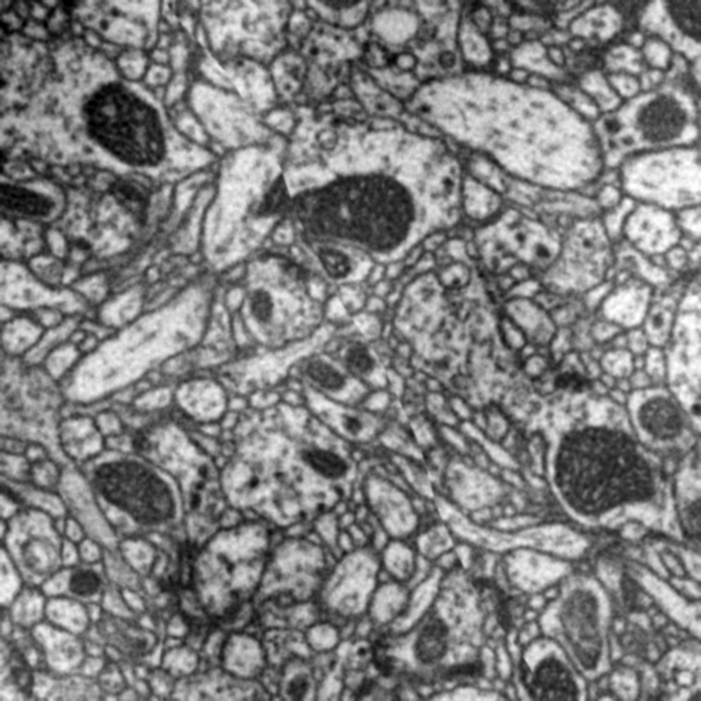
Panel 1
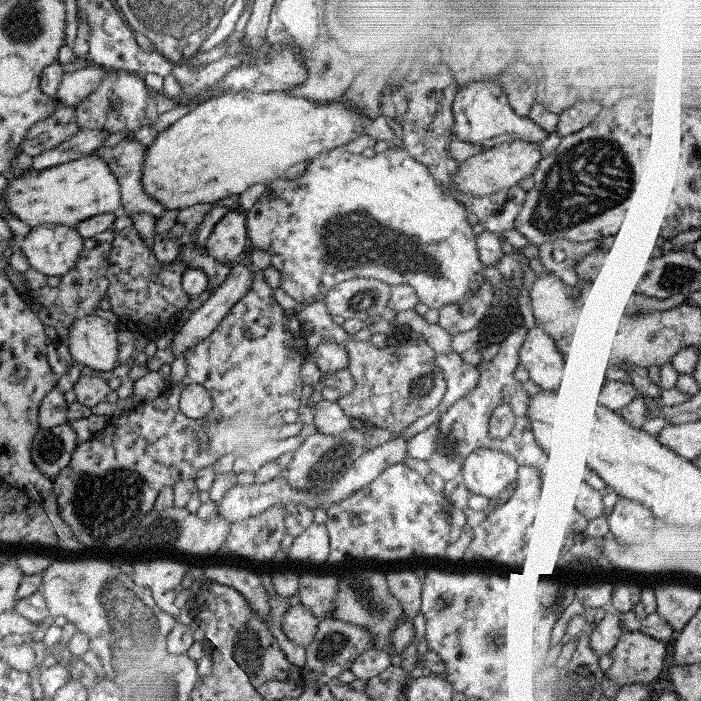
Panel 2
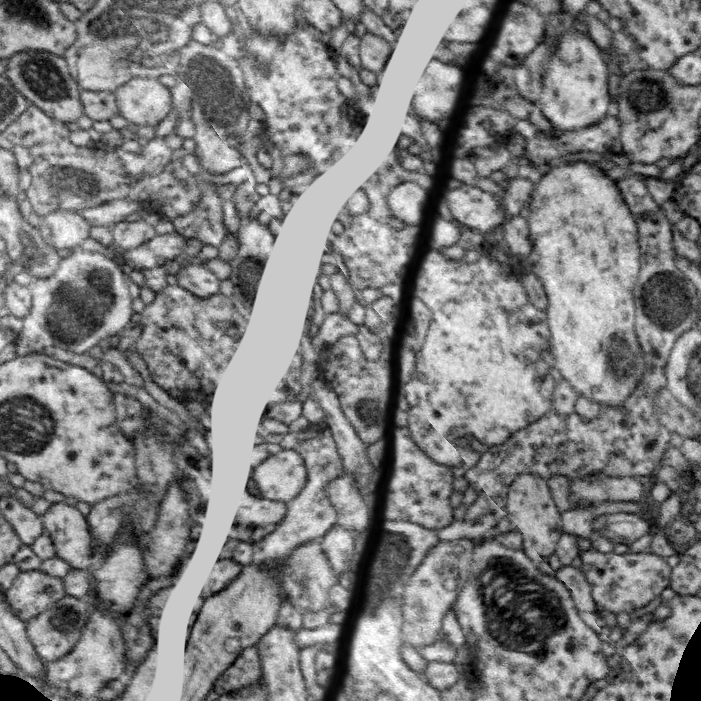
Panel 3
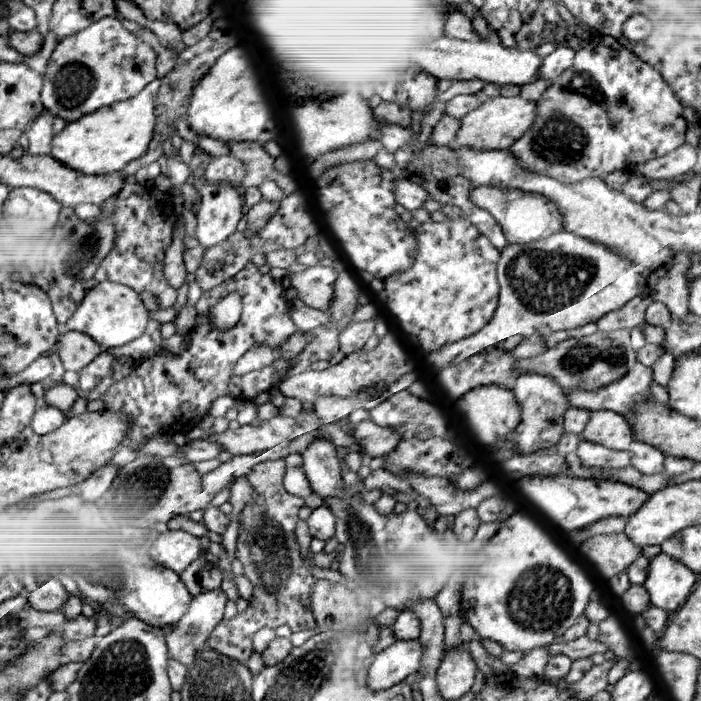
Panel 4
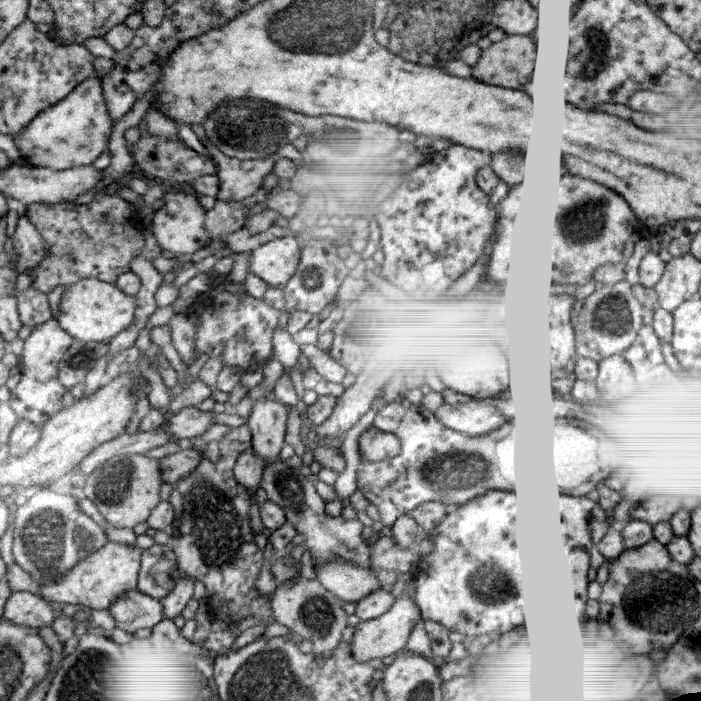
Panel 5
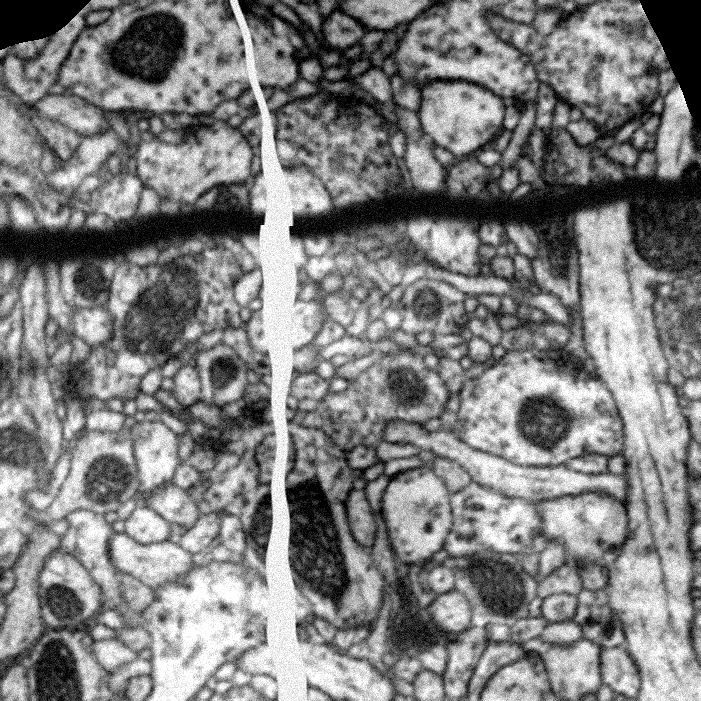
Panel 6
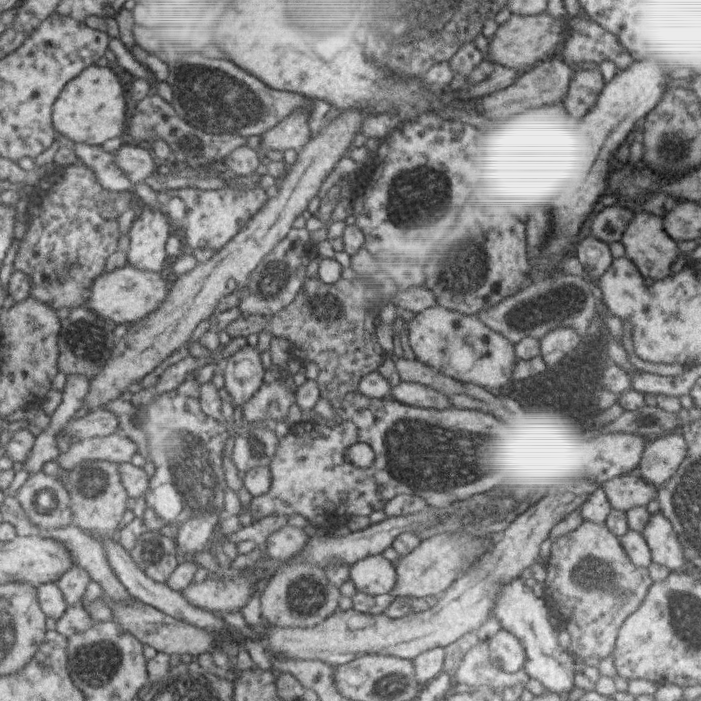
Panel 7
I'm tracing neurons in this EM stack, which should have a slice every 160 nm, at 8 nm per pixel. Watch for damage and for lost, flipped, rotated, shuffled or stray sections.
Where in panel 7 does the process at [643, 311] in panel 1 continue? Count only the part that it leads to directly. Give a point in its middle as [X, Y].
[125, 296]

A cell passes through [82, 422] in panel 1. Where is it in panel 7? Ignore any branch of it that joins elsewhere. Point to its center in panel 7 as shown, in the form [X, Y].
[555, 345]

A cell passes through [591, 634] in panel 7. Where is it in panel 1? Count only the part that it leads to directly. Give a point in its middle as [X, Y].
[63, 613]

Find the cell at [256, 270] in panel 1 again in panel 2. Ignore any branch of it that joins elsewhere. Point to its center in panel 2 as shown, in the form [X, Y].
[393, 386]

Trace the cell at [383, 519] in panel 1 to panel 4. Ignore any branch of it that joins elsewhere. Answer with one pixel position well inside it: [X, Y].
[375, 442]

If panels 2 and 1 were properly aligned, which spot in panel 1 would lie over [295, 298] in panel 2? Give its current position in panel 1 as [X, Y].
[410, 265]

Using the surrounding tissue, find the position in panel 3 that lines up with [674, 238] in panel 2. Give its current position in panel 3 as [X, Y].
[455, 650]

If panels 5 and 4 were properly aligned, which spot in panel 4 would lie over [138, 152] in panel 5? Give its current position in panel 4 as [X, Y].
[193, 156]

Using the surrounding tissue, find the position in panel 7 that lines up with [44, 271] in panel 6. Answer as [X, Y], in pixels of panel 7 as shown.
[128, 591]

